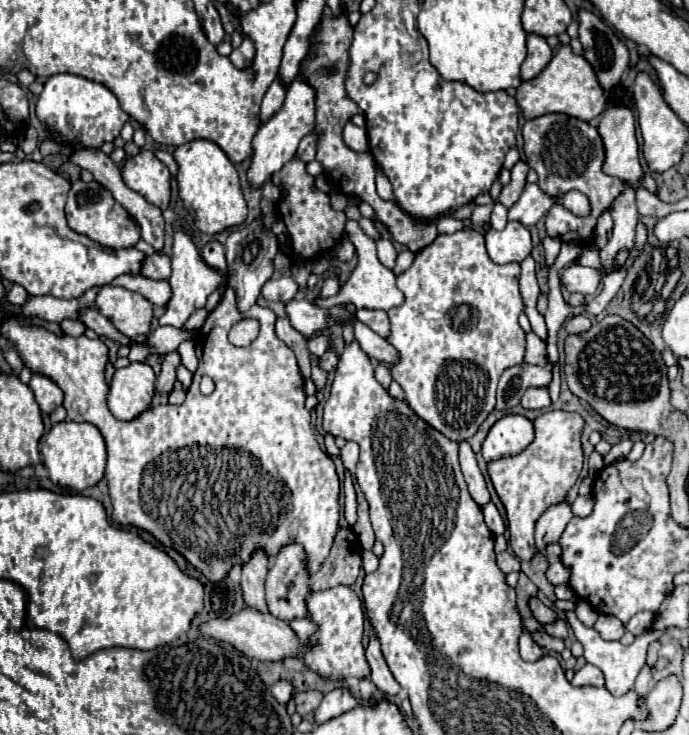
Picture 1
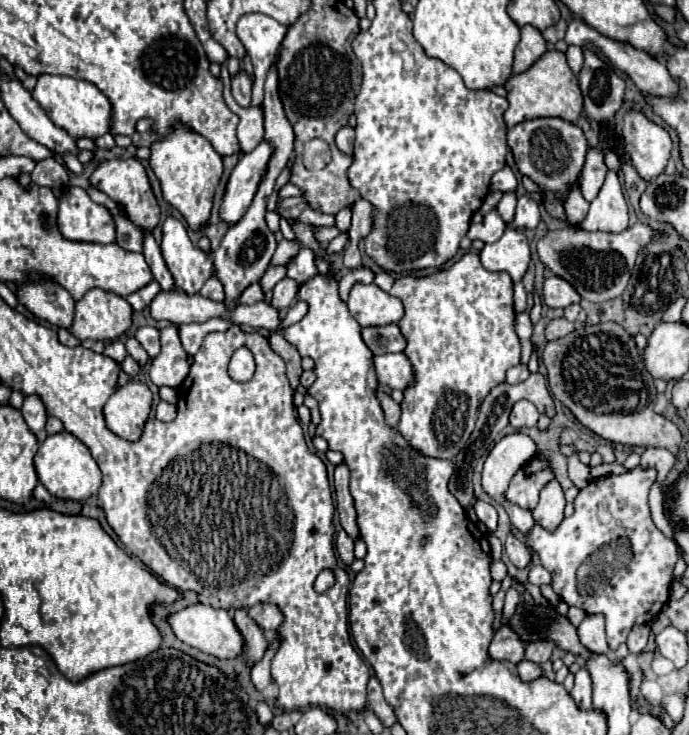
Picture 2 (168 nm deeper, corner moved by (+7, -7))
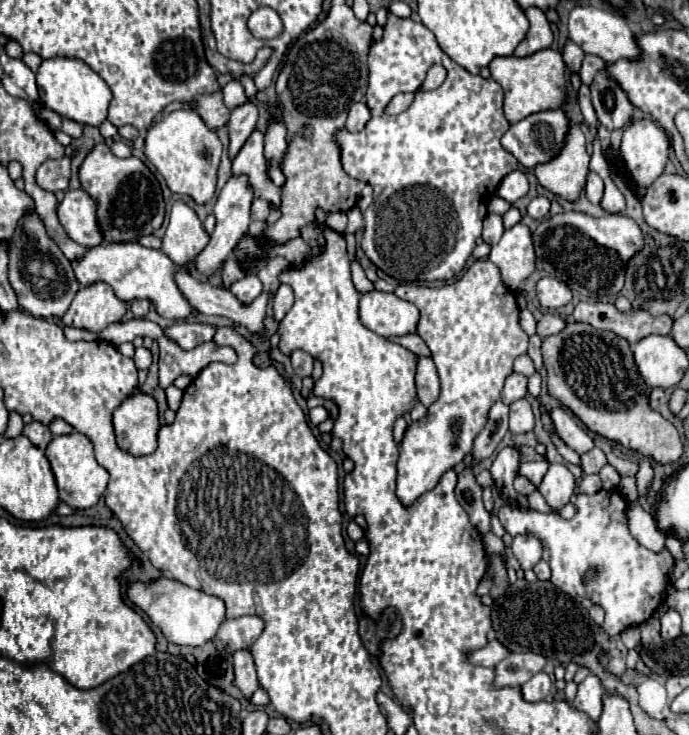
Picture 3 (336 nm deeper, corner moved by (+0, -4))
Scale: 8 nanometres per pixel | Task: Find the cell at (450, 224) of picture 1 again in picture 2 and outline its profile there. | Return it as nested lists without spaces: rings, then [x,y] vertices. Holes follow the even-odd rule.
[[[492,210],[488,216],[484,216],[480,224],[470,225],[467,236],[470,240],[482,240],[484,244],[492,244],[502,236],[504,230],[506,230],[504,220],[498,216],[496,210]]]

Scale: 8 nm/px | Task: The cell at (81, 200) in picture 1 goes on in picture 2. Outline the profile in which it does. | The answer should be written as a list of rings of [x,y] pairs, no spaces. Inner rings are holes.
[[[66,188],[60,196],[56,226],[66,240],[110,244],[116,240],[114,220],[110,212],[92,202],[86,190]]]

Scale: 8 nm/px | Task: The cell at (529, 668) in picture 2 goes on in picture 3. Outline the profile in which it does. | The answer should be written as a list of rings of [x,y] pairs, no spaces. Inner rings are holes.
[[[539,671],[539,673],[535,673],[535,675],[521,687],[521,691],[523,691],[523,697],[525,697],[527,701],[541,701],[541,699],[545,699],[545,697],[551,695],[553,683],[551,683],[551,679],[549,679],[547,673]]]

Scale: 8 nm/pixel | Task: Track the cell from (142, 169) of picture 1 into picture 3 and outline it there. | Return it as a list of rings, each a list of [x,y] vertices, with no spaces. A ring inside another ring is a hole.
[[[99,143],[83,161],[79,169],[81,187],[99,201],[97,217],[105,241],[137,241],[139,235],[155,233],[163,225],[165,205],[159,181],[137,157],[119,159],[105,143]]]

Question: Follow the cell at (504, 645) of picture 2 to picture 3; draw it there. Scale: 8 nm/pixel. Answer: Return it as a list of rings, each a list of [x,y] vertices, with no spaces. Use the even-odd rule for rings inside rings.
[[[493,639],[493,641],[489,641],[489,643],[487,643],[487,647],[485,647],[485,649],[475,651],[475,653],[469,657],[469,661],[473,661],[475,665],[495,667],[495,665],[497,665],[499,661],[503,661],[507,655],[509,655],[509,649],[507,649],[501,641]]]

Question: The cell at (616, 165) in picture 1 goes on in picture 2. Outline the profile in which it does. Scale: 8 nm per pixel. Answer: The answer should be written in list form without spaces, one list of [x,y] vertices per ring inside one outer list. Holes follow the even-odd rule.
[[[590,148],[588,154],[586,154],[584,168],[582,168],[582,178],[580,178],[580,192],[588,202],[592,202],[598,196],[598,192],[604,184],[606,170],[608,168],[604,164],[602,150],[600,148]]]

